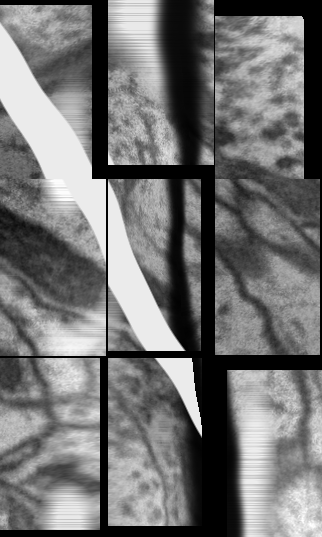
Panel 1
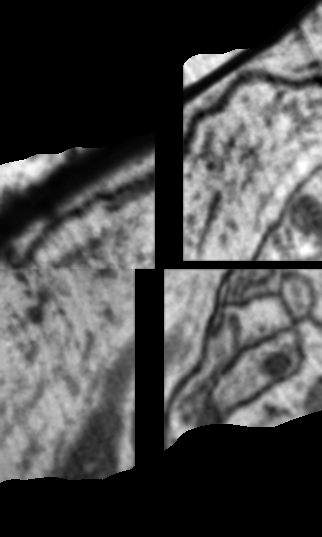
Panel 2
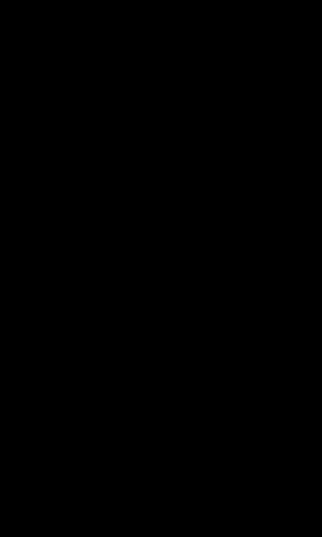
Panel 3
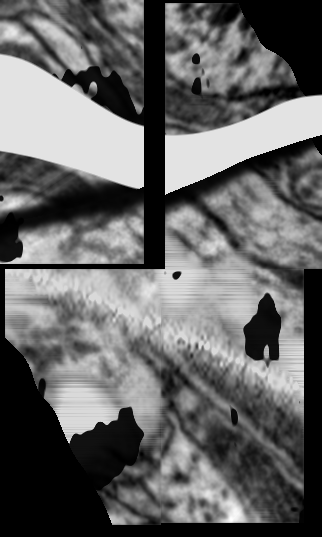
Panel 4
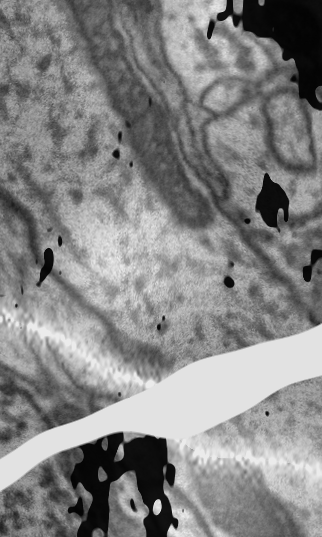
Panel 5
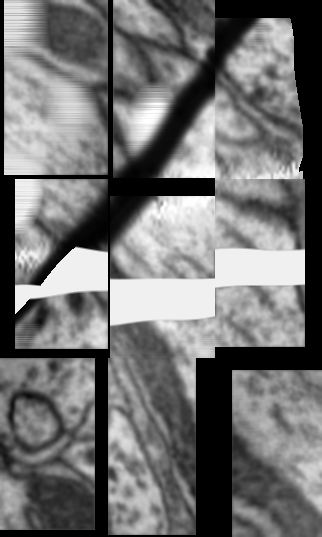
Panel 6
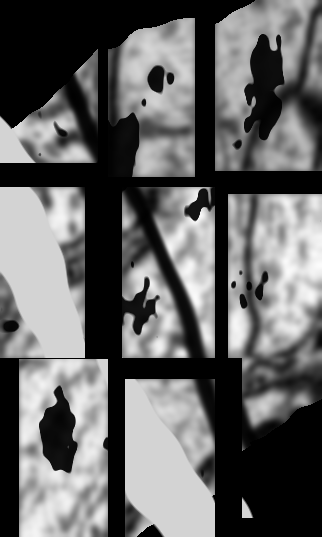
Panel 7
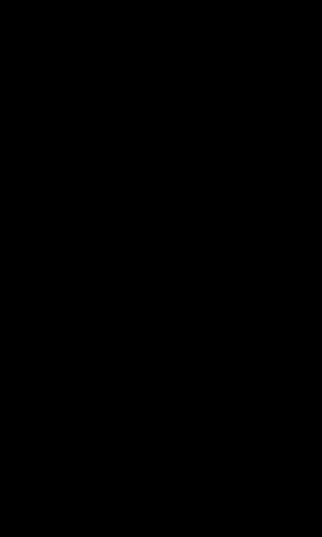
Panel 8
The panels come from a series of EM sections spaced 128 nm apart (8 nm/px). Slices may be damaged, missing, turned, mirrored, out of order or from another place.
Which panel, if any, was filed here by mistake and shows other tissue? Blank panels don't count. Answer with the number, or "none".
none

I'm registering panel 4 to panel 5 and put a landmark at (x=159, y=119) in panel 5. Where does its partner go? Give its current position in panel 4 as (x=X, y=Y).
(x=188, y=361)

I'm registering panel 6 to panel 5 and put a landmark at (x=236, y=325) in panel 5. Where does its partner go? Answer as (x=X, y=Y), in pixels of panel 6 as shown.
(x=84, y=201)

